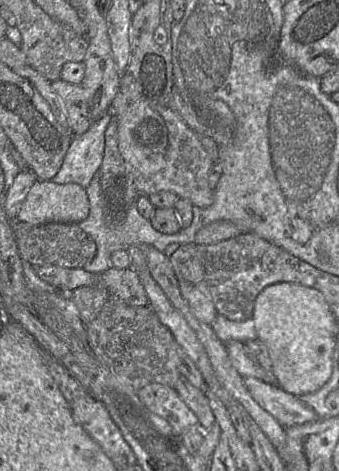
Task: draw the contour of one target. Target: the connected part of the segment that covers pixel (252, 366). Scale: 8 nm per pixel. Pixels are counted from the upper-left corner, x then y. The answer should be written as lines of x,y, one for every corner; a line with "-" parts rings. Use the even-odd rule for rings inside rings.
230,341
225,348
232,365
242,377
253,377
267,384
278,385
274,373
266,372
243,343

